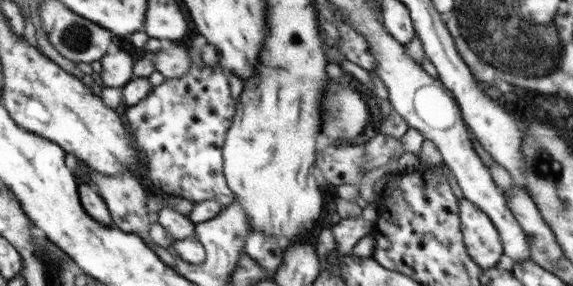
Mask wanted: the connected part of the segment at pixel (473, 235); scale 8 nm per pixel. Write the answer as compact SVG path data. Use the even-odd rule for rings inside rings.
M462 198L461 230L466 230L465 246L470 246L470 254L487 270L496 267L505 254L500 232L485 211L466 198Z

